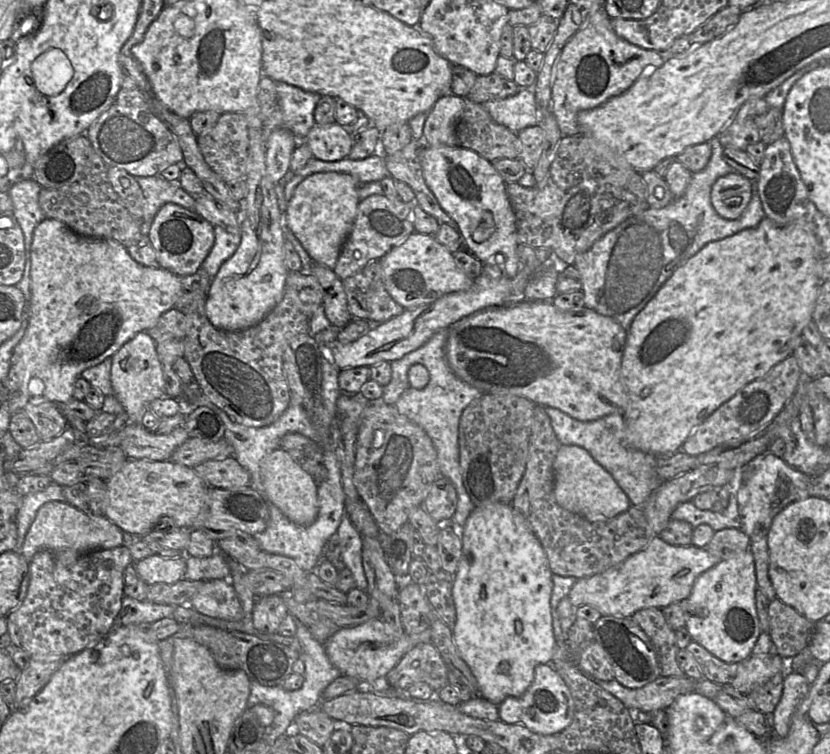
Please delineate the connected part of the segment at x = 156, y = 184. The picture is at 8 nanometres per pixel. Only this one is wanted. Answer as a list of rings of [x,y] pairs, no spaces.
[[[161,176],[134,177],[138,182],[144,197],[141,234],[147,235],[151,223],[166,203],[173,203],[187,209],[193,209],[195,197],[181,188],[176,181],[167,181]]]

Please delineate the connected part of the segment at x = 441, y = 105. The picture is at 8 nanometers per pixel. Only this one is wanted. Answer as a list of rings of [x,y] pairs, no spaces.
[[[449,94],[435,102],[423,127],[425,146],[458,146],[456,124],[462,115],[464,97]]]

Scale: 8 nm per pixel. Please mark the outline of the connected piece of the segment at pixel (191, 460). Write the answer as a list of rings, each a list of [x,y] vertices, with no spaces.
[[[189,437],[174,450],[170,460],[193,468],[207,460],[227,458],[232,456],[232,453],[232,446],[223,438],[216,442],[207,442],[200,438]]]

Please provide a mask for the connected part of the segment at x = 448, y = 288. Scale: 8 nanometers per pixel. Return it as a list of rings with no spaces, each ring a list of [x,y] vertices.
[[[418,232],[411,233],[404,242],[393,247],[380,259],[382,269],[382,281],[387,292],[404,309],[412,309],[423,304],[429,304],[439,297],[457,291],[468,290],[473,280],[461,271],[446,247],[440,244],[432,235],[425,235]]]

